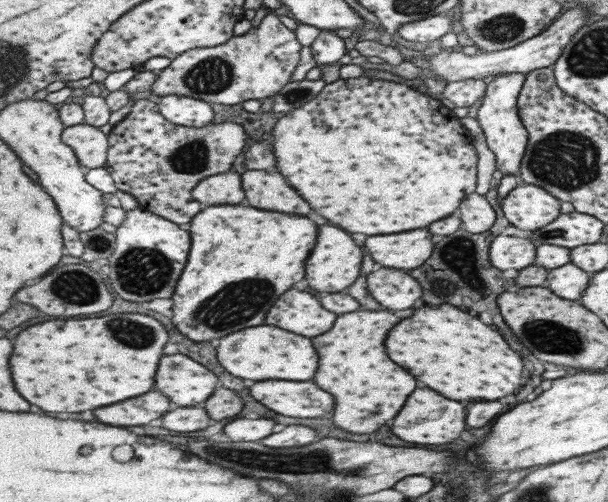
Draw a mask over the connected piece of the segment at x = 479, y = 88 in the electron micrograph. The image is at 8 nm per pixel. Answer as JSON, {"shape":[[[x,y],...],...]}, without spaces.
{"shape":[[[469,79],[459,82],[447,82],[441,100],[448,98],[458,108],[471,108],[481,102],[487,94],[488,80]]]}

